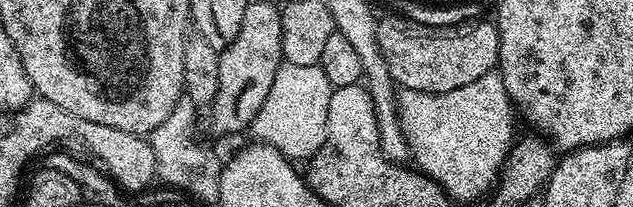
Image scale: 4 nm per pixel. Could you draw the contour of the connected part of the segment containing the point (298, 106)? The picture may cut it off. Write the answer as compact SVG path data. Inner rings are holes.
M306 65L285 66L283 78L276 78L270 89L270 97L262 101L262 109L256 114L250 131L261 143L278 147L293 161L307 161L315 153L317 144L312 143L312 74L313 68Z

